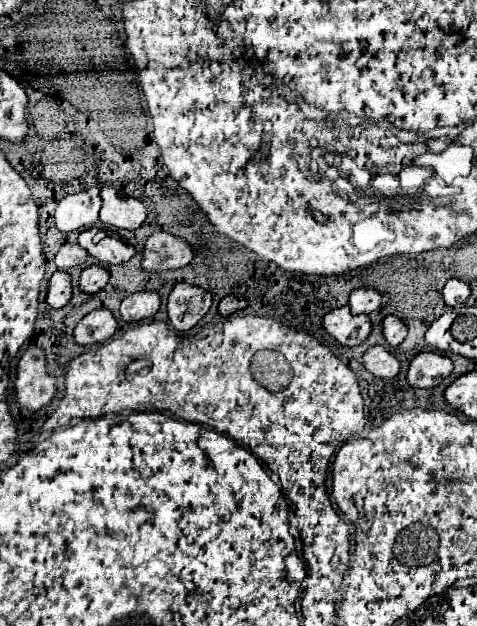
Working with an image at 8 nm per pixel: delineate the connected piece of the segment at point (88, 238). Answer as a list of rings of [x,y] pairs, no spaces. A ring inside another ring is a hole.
[[[99,228],[83,230],[77,242],[81,248],[85,248],[91,256],[95,256],[101,264],[107,264],[107,266],[123,264],[135,254],[135,248],[129,242],[117,240]]]

